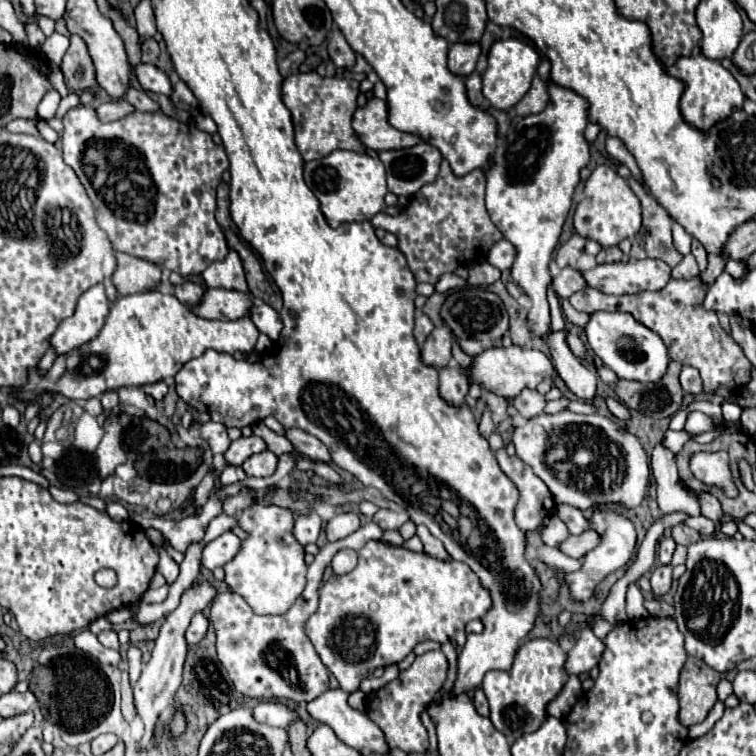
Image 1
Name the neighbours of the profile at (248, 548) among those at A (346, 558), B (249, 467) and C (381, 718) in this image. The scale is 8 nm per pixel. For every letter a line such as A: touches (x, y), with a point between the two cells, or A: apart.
A: apart
B: apart
C: apart

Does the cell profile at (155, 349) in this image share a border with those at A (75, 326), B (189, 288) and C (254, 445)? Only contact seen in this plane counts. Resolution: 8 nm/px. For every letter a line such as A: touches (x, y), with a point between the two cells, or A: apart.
A: touches (89, 340)
B: touches (178, 299)
C: apart

